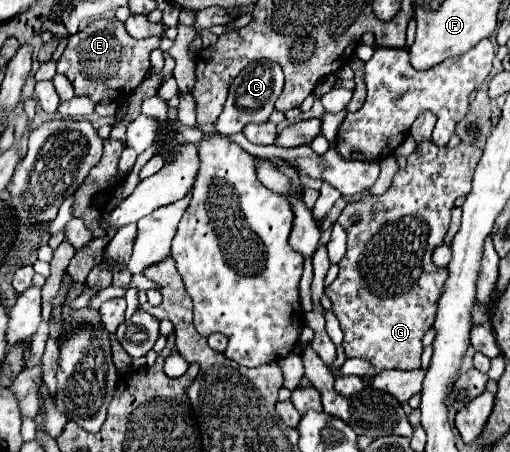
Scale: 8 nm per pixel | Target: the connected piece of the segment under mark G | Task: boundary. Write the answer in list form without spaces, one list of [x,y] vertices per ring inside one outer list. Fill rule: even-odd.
[[[422,142],[410,156],[408,156],[408,162],[406,162],[406,168],[400,168],[398,174],[394,176],[394,182],[392,186],[388,188],[386,194],[382,196],[364,196],[360,202],[352,202],[352,204],[346,204],[346,208],[342,210],[338,222],[348,230],[348,250],[344,254],[344,258],[340,260],[340,272],[338,272],[338,278],[326,286],[324,294],[332,300],[334,308],[332,312],[336,314],[336,318],[340,320],[340,326],[342,326],[342,332],[344,332],[344,352],[348,358],[368,358],[372,360],[376,372],[380,370],[386,370],[386,368],[398,368],[398,370],[414,370],[414,368],[420,368],[420,354],[422,354],[422,336],[432,328],[432,316],[436,314],[436,296],[440,296],[440,284],[444,284],[444,280],[448,278],[448,272],[446,268],[438,268],[434,262],[432,262],[432,250],[442,244],[446,232],[448,232],[448,224],[450,224],[450,210],[454,206],[454,200],[458,196],[466,196],[470,192],[470,186],[472,186],[472,176],[474,176],[474,170],[476,170],[476,164],[480,160],[480,150],[470,146],[470,144],[464,144],[460,142],[456,148],[452,150],[446,150],[446,148],[438,148],[434,142]],[[352,216],[358,216],[358,222],[352,222]]]

